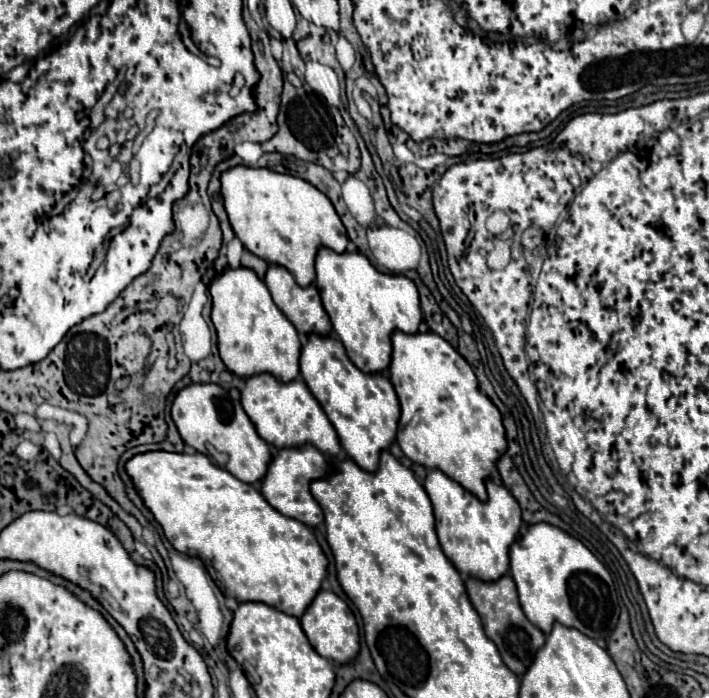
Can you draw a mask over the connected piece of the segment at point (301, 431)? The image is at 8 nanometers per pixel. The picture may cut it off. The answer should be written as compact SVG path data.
M272 374L250 376L244 380L244 388L240 390L240 404L252 420L258 436L274 448L288 448L288 444L312 444L328 458L340 452L340 440L334 426L302 380L284 384Z

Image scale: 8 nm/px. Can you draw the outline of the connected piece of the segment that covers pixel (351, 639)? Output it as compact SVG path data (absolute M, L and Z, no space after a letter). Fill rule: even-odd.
M320 590L312 604L306 608L306 612L300 618L302 630L308 636L310 644L316 648L316 652L328 660L336 660L336 662L348 662L356 656L358 652L358 626L356 626L356 618L350 612L348 604L338 598L334 592L330 590Z

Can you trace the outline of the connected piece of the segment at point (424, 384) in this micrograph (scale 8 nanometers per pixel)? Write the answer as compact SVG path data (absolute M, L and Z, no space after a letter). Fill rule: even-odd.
M416 332L392 334L392 362L388 368L390 382L400 400L400 422L396 442L400 444L406 458L426 468L438 468L458 484L462 484L468 492L476 494L480 500L486 500L484 480L490 476L496 460L506 452L506 438L502 416L498 408L476 388L476 376L470 364L438 334L434 332Z

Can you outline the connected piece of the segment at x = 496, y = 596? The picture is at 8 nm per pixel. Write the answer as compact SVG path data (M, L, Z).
M508 574L500 576L500 580L496 580L496 582L484 582L484 580L470 576L470 578L466 578L466 592L468 592L476 612L482 618L486 636L496 644L504 664L516 676L522 676L528 670L528 664L532 664L532 656L536 654L536 648L540 648L546 638L544 638L544 632L524 616L520 602L518 602L514 580Z

